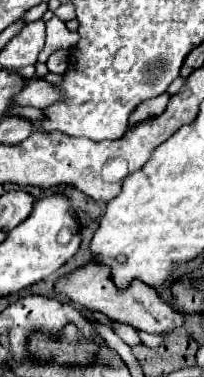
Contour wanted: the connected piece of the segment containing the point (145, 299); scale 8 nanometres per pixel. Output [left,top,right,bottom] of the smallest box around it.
[55,263,185,333]

